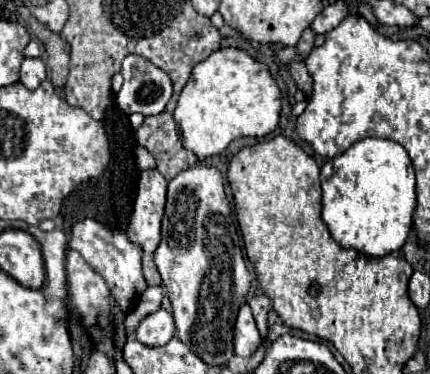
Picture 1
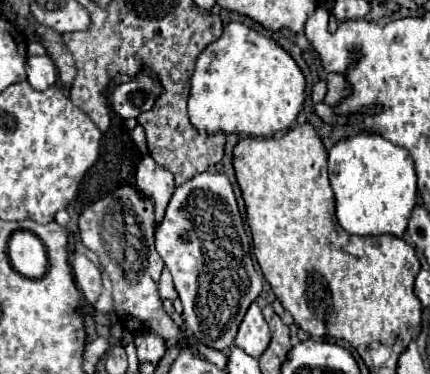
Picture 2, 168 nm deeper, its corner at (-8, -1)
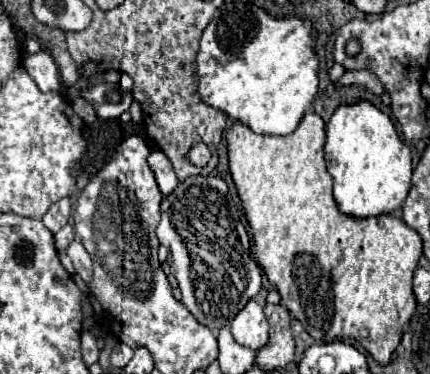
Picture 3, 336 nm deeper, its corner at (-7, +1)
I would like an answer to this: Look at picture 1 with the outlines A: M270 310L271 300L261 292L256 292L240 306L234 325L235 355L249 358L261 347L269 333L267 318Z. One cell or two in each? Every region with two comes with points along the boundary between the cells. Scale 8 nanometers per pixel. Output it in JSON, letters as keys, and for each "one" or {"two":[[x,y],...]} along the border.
{"A":{"two":[[245,303],[248,305],[259,334],[263,339]]}}

